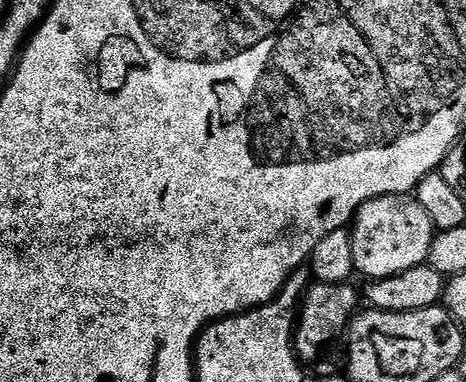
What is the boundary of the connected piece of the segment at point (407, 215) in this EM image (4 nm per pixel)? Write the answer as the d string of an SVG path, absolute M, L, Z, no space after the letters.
M412 195L376 196L357 209L351 221L355 269L369 280L391 278L426 263L435 229L427 210Z

